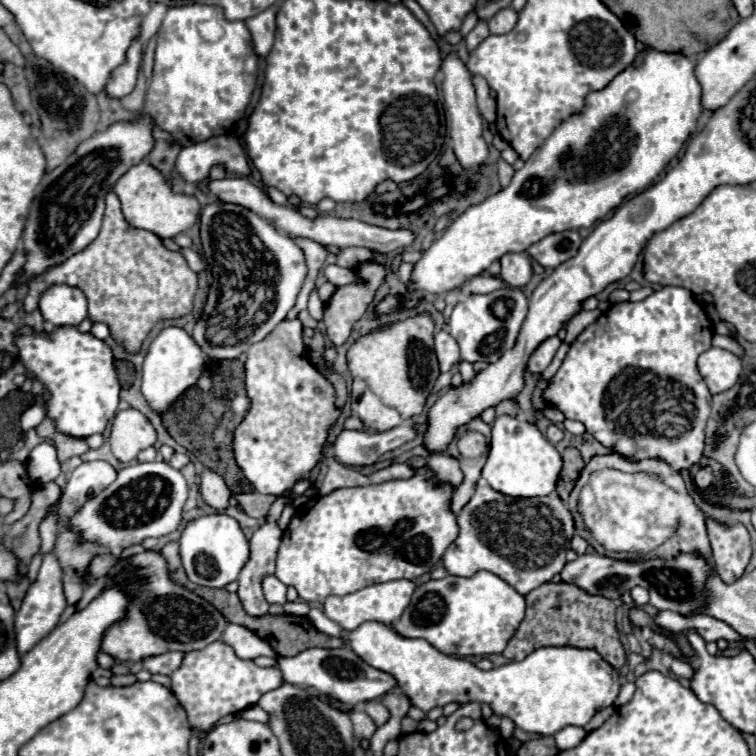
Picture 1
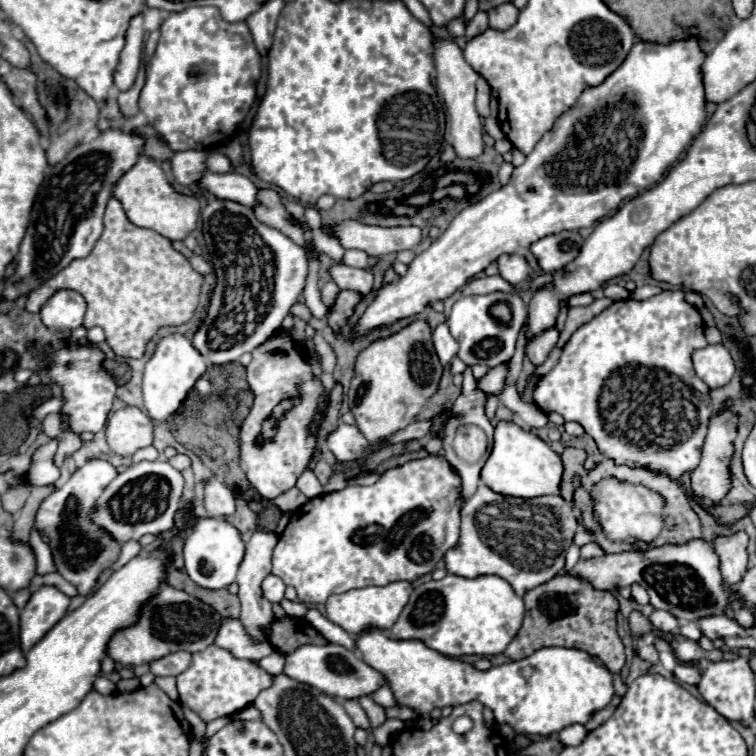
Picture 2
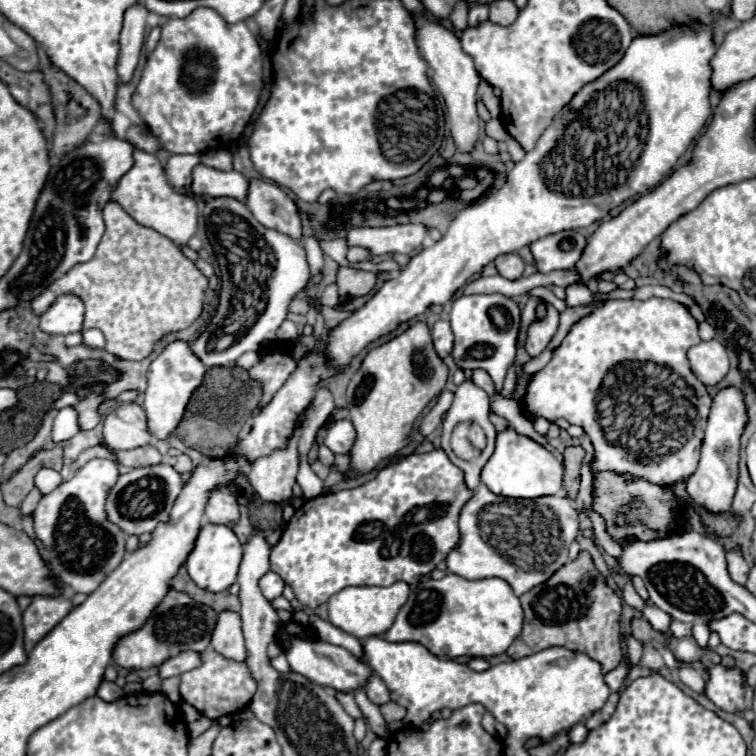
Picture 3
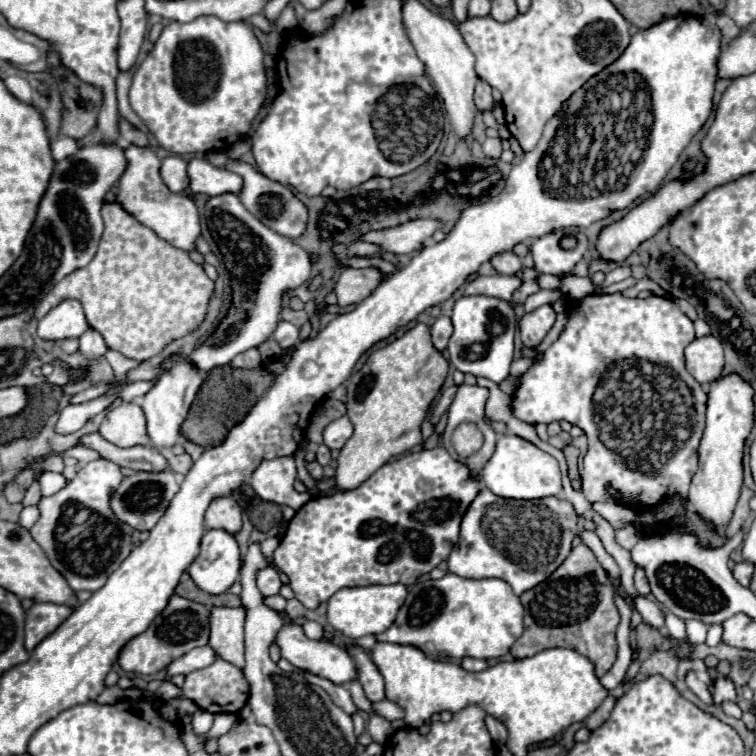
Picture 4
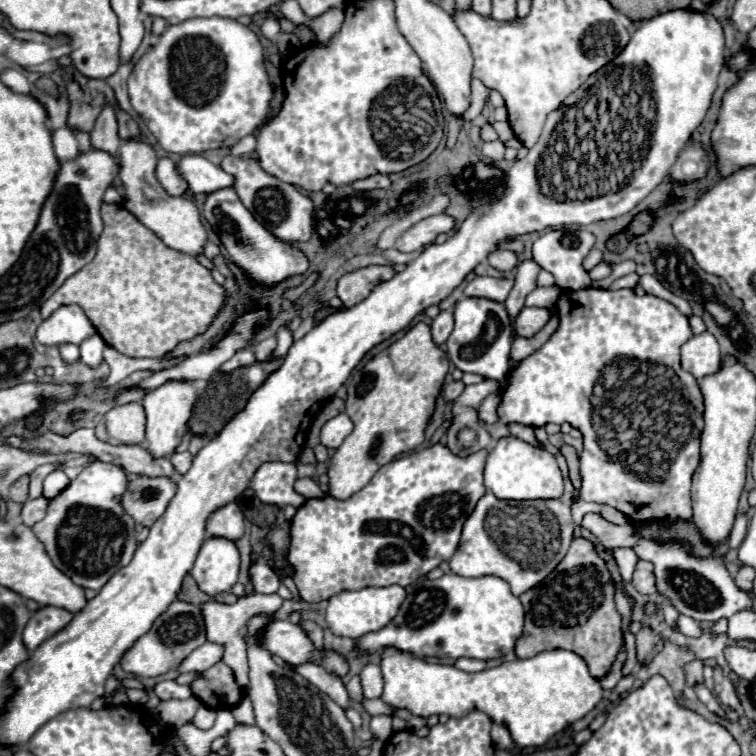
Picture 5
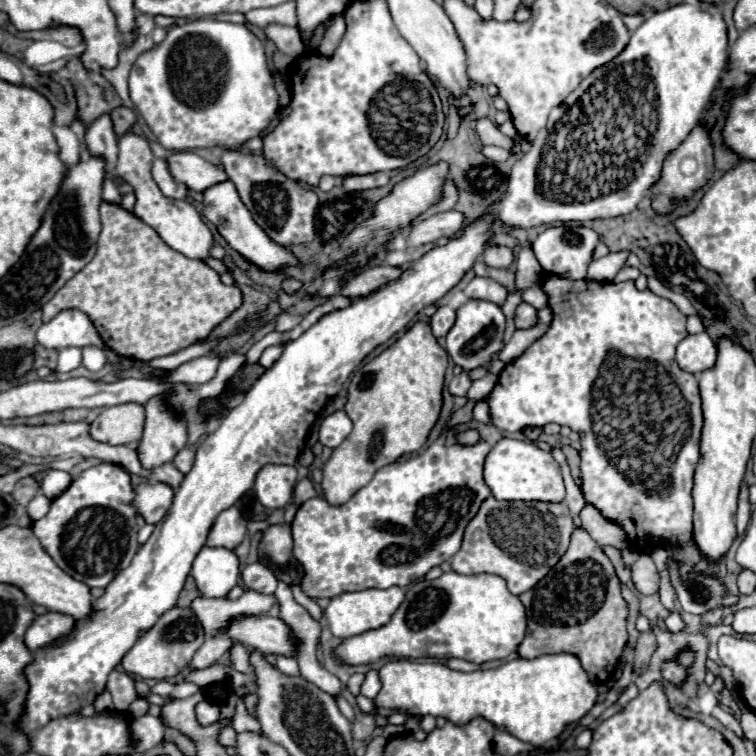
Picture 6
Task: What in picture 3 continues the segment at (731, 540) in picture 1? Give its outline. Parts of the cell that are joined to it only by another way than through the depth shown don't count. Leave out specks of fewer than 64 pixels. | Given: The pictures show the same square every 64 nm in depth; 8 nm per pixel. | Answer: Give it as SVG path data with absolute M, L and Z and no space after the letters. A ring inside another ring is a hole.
M738 548L728 550L726 560L728 560L728 572L730 572L732 580L738 582L738 584L746 584L746 580L748 580L748 572L750 572L750 566L748 566L746 560L742 558L740 550L738 550Z

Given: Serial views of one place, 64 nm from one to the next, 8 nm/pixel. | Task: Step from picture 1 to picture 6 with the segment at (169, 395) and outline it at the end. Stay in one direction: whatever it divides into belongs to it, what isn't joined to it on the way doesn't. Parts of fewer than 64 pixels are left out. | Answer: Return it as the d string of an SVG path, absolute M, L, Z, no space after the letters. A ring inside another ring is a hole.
M162 396L152 398L146 404L146 424L136 448L140 464L146 470L154 470L166 462L172 462L186 442L186 420L174 416Z

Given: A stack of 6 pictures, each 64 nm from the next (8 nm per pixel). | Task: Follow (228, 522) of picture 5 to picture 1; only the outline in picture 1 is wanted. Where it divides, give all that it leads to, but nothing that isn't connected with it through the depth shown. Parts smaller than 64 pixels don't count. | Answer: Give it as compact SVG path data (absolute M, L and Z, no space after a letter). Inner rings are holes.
M204 470L204 472L202 472L200 492L202 492L202 496L204 496L204 502L206 502L210 508L218 510L218 512L226 510L228 504L230 504L230 496L232 496L232 494L230 494L230 490L228 490L224 478L222 478L220 474L212 472L212 470Z

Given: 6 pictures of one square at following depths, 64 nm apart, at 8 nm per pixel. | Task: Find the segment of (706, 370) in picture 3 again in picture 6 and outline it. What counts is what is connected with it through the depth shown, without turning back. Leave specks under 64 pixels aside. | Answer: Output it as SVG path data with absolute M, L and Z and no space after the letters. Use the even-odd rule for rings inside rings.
M700 332L694 336L686 336L676 346L676 362L684 372L700 374L708 370L716 362L716 344L708 336L708 332Z

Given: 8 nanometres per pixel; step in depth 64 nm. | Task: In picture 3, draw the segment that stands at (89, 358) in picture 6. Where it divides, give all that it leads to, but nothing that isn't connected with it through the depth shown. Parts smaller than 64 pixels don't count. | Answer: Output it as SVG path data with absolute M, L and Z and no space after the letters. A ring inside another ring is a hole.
M92 328L92 330L84 330L84 332L82 332L82 344L88 346L88 348L102 350L104 344L106 344L106 340L104 340L104 334L102 334L100 330Z

